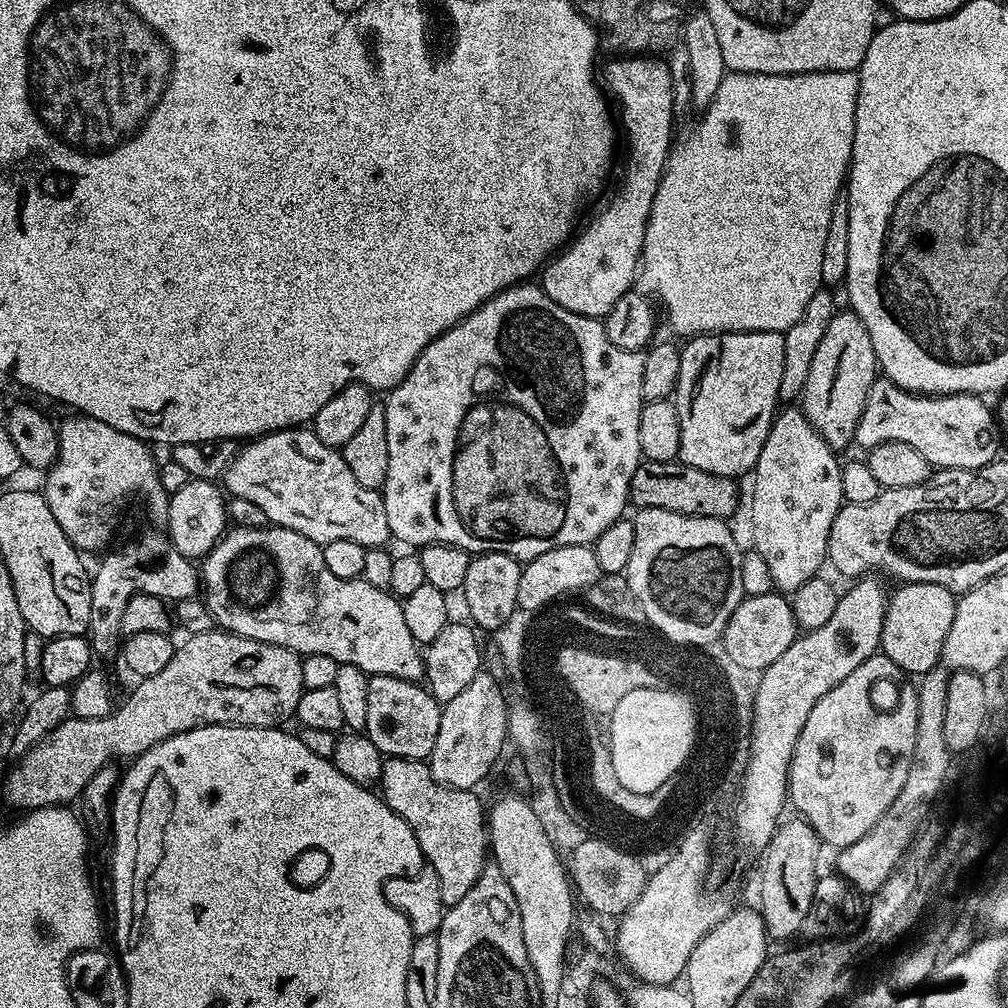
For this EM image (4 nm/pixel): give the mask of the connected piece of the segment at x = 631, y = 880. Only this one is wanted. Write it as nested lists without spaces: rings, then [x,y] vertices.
[[[584,838],[584,841],[572,852],[570,860],[570,880],[575,891],[584,898],[585,905],[593,911],[613,918],[624,915],[625,910],[642,894],[644,882],[640,877],[637,863],[623,856],[620,852],[612,851],[602,840]]]

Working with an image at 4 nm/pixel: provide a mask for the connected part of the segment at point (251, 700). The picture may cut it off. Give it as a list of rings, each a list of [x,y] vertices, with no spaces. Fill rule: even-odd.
[[[223,630],[188,636],[185,641],[184,645],[181,643],[177,647],[174,658],[170,658],[169,664],[159,674],[143,677],[137,683],[140,685],[121,704],[119,701],[109,716],[103,716],[101,720],[72,716],[23,753],[4,780],[5,802],[19,810],[68,806],[73,803],[71,800],[75,796],[79,797],[83,793],[94,774],[112,760],[111,756],[135,758],[174,734],[182,734],[207,724],[234,724],[237,728],[278,728],[287,725],[287,720],[291,721],[295,717],[300,695],[306,691],[302,682],[302,659],[297,653],[277,644],[242,638]]]

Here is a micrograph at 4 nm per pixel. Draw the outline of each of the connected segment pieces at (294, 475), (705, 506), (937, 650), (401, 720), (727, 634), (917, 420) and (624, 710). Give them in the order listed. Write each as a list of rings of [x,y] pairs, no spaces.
[[[304,426],[284,428],[280,432],[249,439],[241,448],[244,449],[241,452],[239,449],[224,469],[223,487],[229,497],[254,502],[275,527],[294,530],[321,546],[338,538],[358,542],[366,549],[382,548],[389,543],[387,540],[390,540],[392,531],[390,522],[386,522],[383,495],[377,489],[362,486],[362,482],[350,474],[350,466],[346,466],[343,455],[337,449],[318,442],[315,432]]]
[[[644,460],[634,470],[634,478],[628,483],[628,494],[637,509],[661,508],[687,516],[727,521],[728,516],[734,515],[740,504],[740,492],[736,489],[736,484],[733,477],[710,474],[676,460]]]
[[[901,583],[897,588],[900,589],[898,589],[896,593],[893,591],[888,598],[888,609],[884,612],[884,621],[882,622],[879,651],[883,653],[883,655],[888,656],[890,658],[890,662],[894,662],[904,672],[909,674],[923,674],[930,671],[930,669],[937,667],[940,663],[942,642],[946,642],[946,634],[950,631],[950,622],[954,622],[954,610],[956,609],[957,597],[950,590],[946,590],[942,586],[934,586],[933,584]]]
[[[369,676],[366,726],[363,731],[385,757],[427,761],[438,738],[442,705],[423,683],[393,676]]]
[[[773,590],[761,596],[745,596],[743,602],[734,610],[734,614],[730,614],[730,622],[724,628],[722,645],[724,644],[725,654],[738,667],[745,668],[746,671],[756,674],[768,668],[770,662],[774,662],[774,658],[782,658],[783,652],[796,641],[797,635],[798,625],[794,618],[794,610],[789,597]]]
[[[878,378],[872,383],[862,418],[858,418],[855,443],[867,450],[886,442],[906,442],[936,470],[984,468],[998,456],[998,425],[993,409],[980,400],[976,394],[922,396]]]
[[[675,687],[630,690],[630,694],[626,694],[626,698],[622,698],[622,702],[618,702],[618,707],[614,709],[609,728],[614,772],[618,781],[624,780],[628,788],[636,788],[636,794],[650,794],[674,775],[676,763],[684,757],[689,745],[696,741],[698,712],[692,709],[691,702],[680,692]]]

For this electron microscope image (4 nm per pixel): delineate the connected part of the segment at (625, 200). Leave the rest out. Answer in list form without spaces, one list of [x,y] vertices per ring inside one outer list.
[[[628,54],[623,58],[625,60],[610,61],[605,66],[604,72],[602,68],[602,80],[606,88],[608,83],[607,91],[609,93],[612,91],[620,103],[620,116],[624,119],[622,132],[623,135],[624,132],[628,135],[628,165],[624,168],[624,181],[621,182],[620,189],[609,198],[608,205],[584,229],[581,227],[542,269],[542,277],[544,276],[542,287],[549,298],[574,314],[597,318],[605,316],[614,306],[614,302],[618,302],[618,298],[622,298],[622,294],[626,294],[637,283],[638,269],[641,267],[644,254],[644,235],[646,222],[650,218],[650,206],[674,143],[672,72],[668,69],[667,62],[662,60],[664,58],[657,58],[652,54]]]

